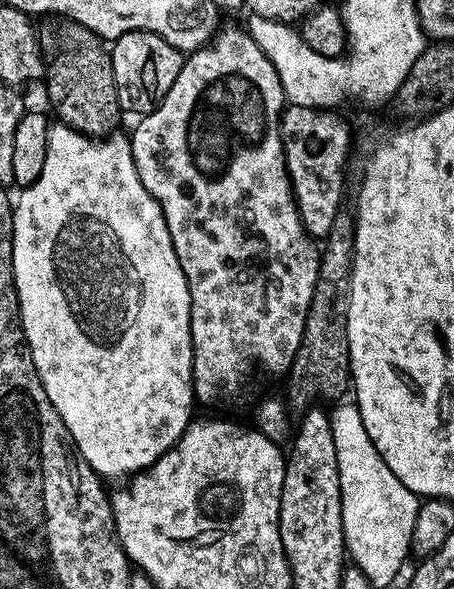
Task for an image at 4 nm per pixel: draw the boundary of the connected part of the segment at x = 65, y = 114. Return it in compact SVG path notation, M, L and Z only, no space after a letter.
M61 20L53 29L43 30L42 52L46 58L46 82L48 81L48 101L56 108L59 124L68 125L74 131L85 133L88 137L108 136L117 128L122 116L118 87L114 83L114 67L111 52L98 35L94 35L77 21Z

